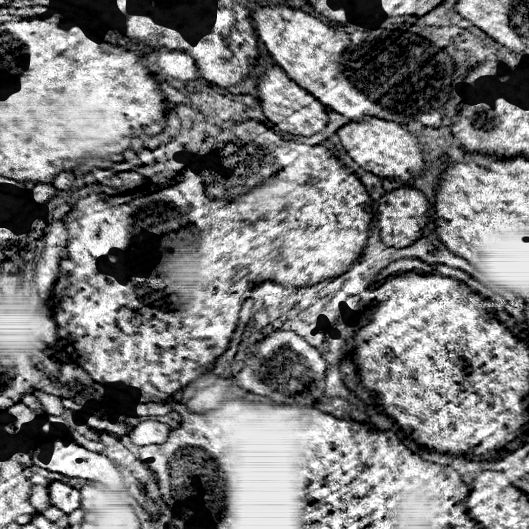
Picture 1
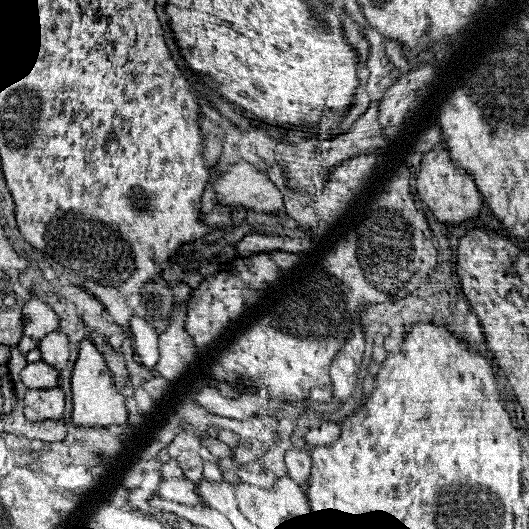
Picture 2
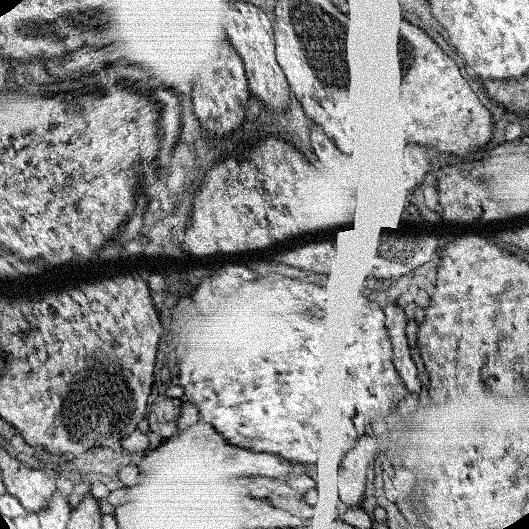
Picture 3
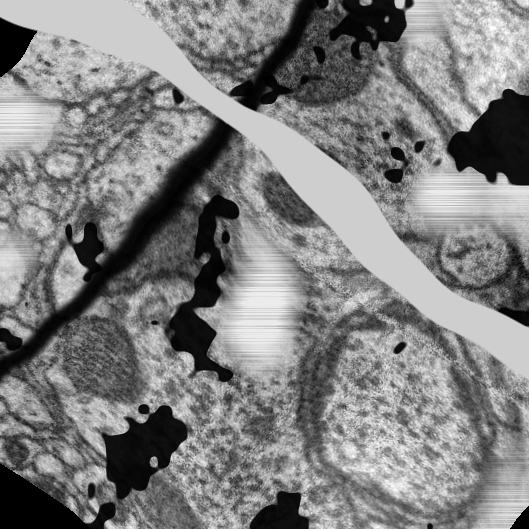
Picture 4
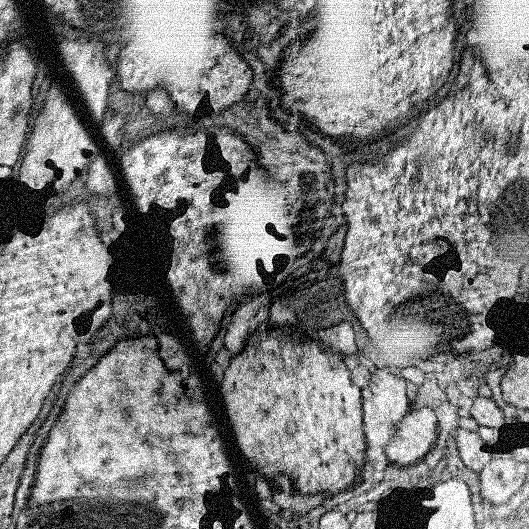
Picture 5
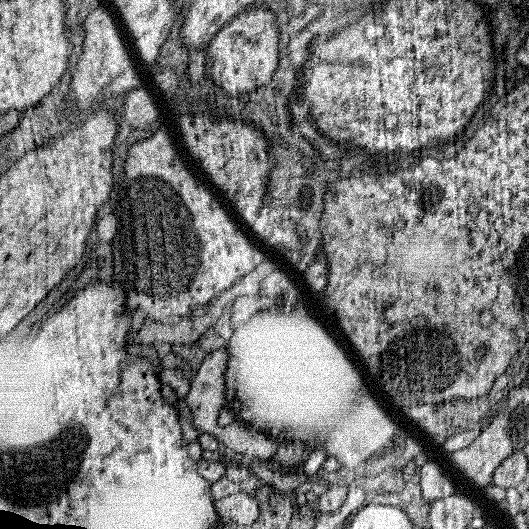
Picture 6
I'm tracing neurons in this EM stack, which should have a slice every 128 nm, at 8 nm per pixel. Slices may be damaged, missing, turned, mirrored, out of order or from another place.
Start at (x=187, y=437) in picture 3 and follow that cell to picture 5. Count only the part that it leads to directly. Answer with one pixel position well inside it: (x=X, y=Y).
(x=415, y=438)

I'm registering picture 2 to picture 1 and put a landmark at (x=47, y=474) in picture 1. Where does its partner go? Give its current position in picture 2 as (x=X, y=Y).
(x=61, y=393)

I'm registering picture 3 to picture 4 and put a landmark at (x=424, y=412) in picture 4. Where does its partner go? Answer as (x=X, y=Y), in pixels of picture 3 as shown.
(x=45, y=144)

